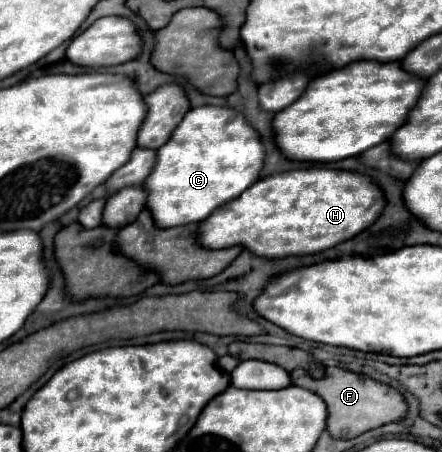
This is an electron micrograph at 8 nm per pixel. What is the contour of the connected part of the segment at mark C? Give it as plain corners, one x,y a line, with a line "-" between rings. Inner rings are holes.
199,106
199,108
191,108
183,122
179,124
179,128
175,128
175,134
171,134
169,142
163,144
159,150
157,150
157,164
153,168
153,172
149,174
149,178
145,180
145,188
149,192
147,196
147,208
151,210
151,214
155,214
155,220
159,222
159,226
185,226
185,224
193,224
193,222
203,222
215,208
223,206
225,202
231,202
235,200
243,190
247,190
251,184
255,184
259,178
261,178
261,170
265,166
265,146
263,146
263,140
259,136
259,132
245,120
245,116
233,108
225,108
225,106

